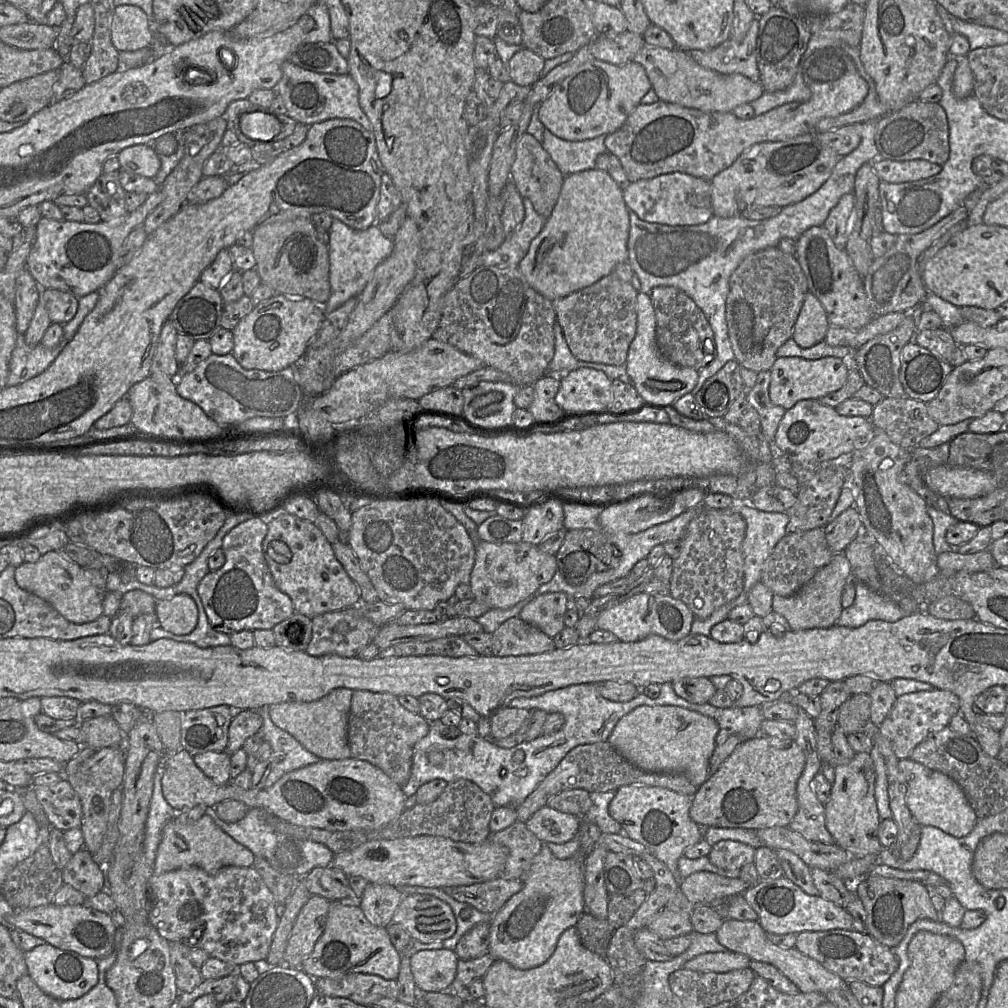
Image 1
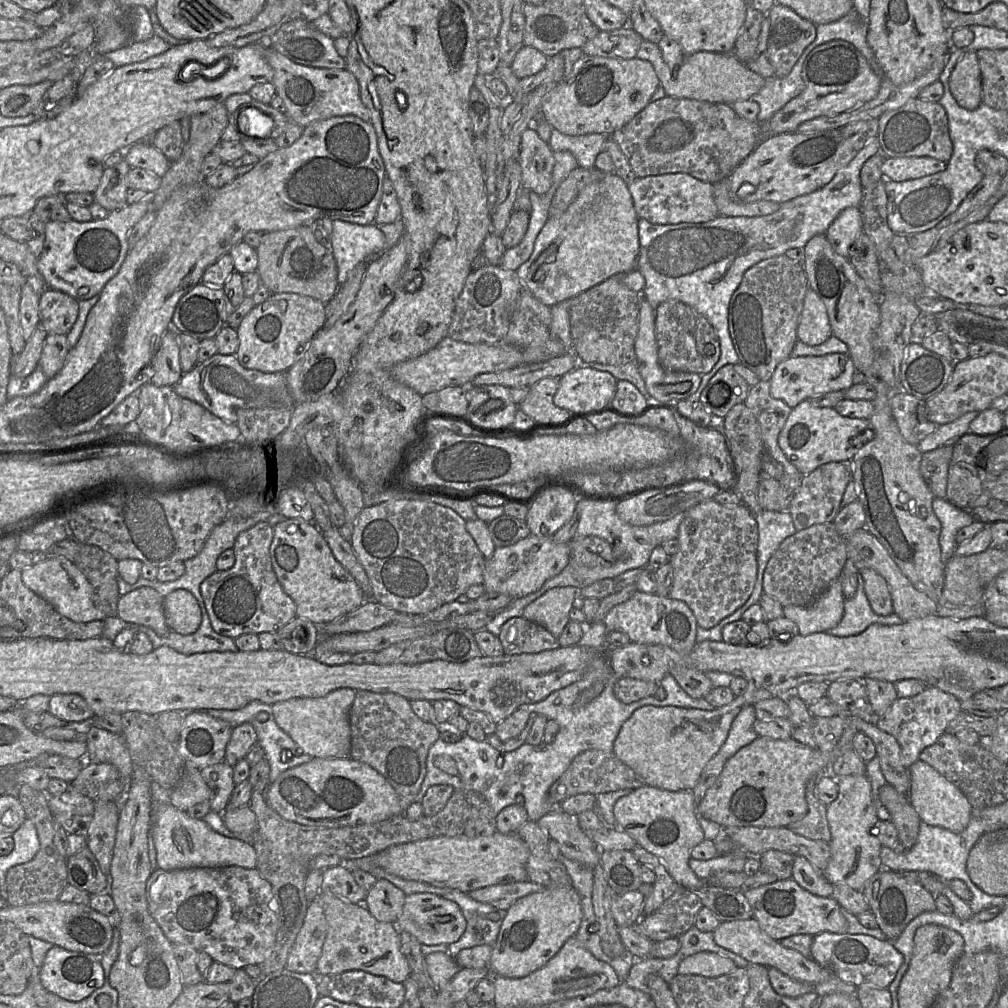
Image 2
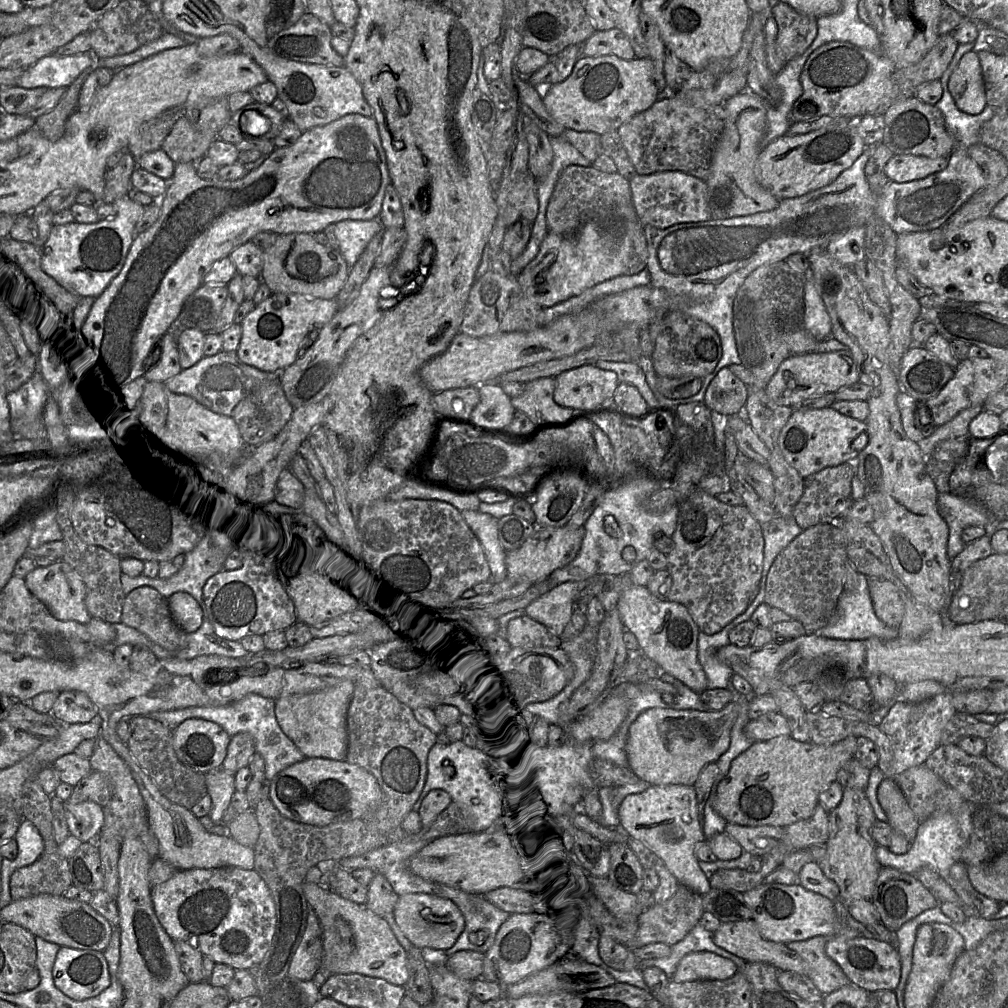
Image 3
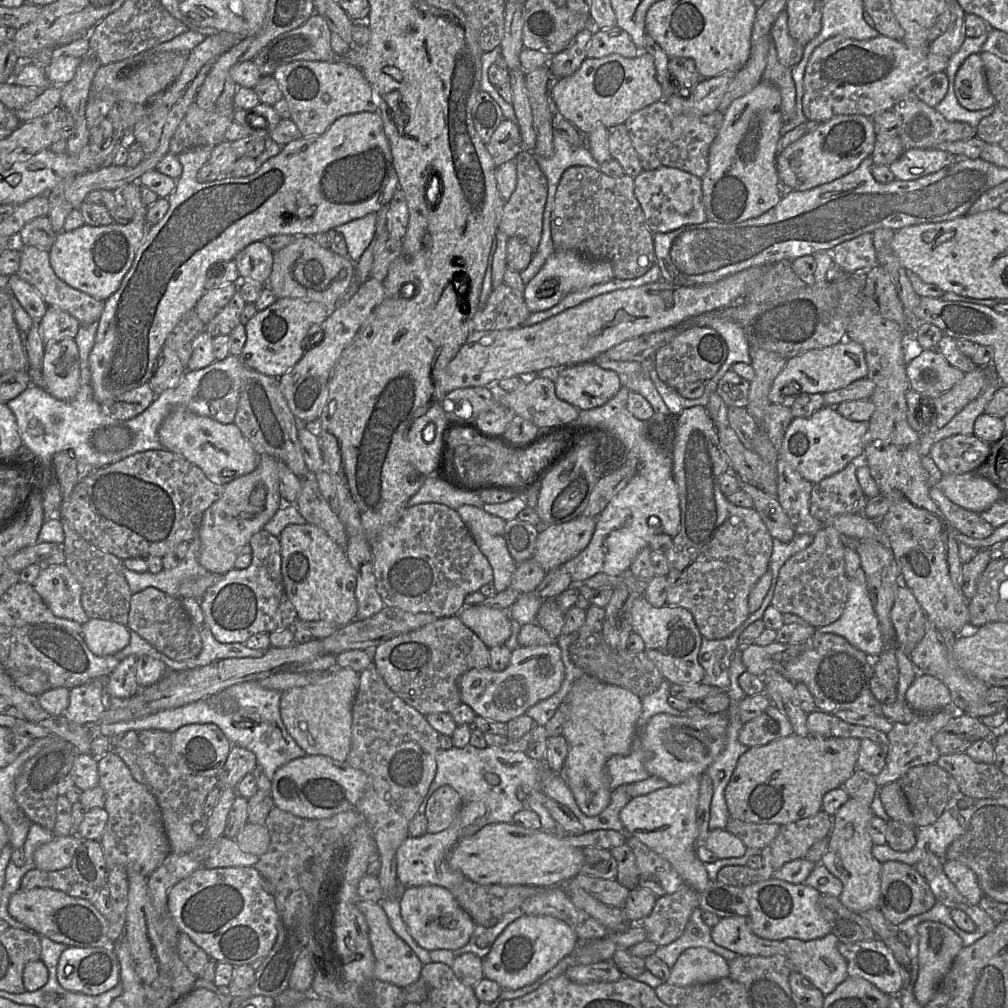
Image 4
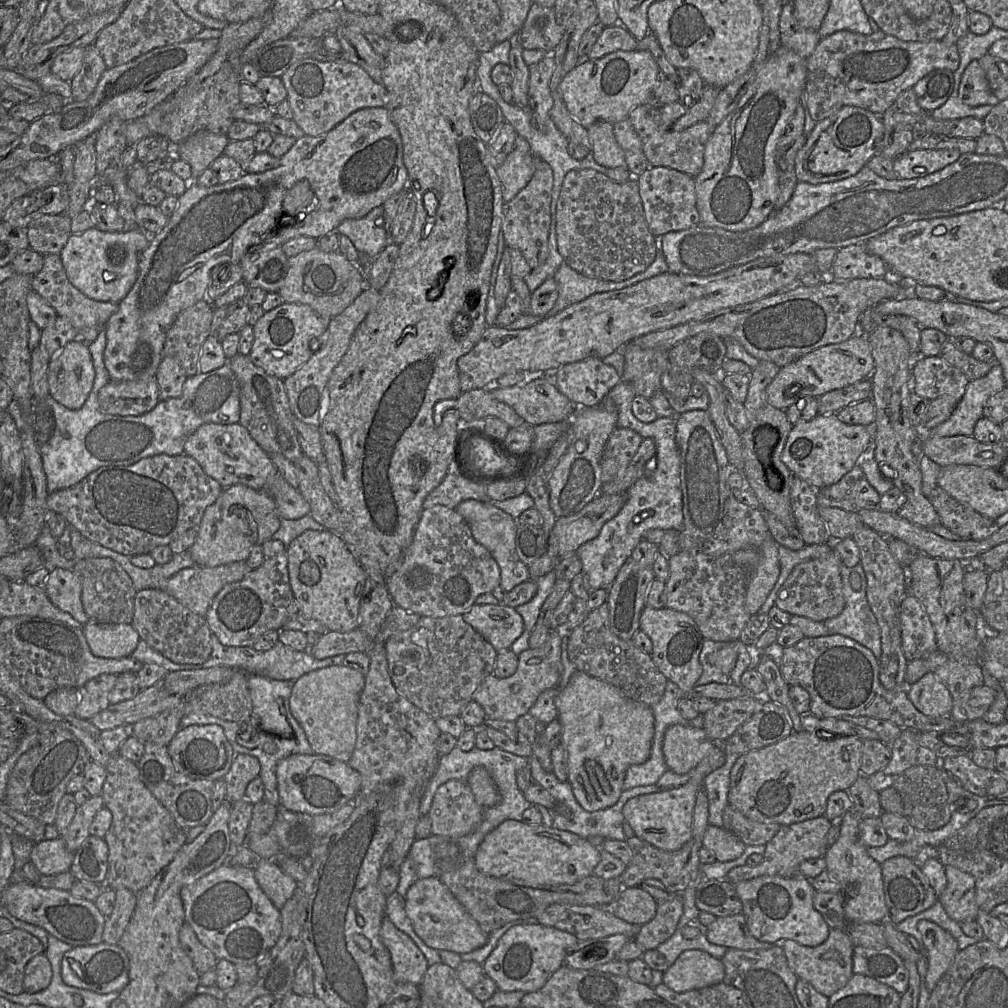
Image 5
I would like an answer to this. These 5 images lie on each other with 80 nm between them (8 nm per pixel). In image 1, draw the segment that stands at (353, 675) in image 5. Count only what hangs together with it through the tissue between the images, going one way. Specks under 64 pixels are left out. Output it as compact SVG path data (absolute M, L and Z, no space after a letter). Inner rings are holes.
M337 688L317 701L285 702L268 707L273 724L294 737L306 750L326 760L351 757L348 743L348 718L353 690Z

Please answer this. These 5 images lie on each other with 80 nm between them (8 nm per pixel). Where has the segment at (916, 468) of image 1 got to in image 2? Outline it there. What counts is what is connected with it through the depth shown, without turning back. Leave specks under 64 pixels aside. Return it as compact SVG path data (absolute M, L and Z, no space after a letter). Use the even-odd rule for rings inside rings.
M945 445L922 453L920 472L934 497L946 499L949 464L953 454L953 445Z

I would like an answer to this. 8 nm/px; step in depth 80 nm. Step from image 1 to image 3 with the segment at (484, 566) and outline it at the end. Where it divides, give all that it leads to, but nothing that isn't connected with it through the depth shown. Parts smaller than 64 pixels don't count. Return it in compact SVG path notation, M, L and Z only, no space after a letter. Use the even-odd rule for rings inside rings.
M567 526L560 528L546 527L536 531L520 548L506 551L507 577L523 576L533 584L547 579L553 571L566 566L574 560L579 553L584 536L584 527L577 529L569 529Z

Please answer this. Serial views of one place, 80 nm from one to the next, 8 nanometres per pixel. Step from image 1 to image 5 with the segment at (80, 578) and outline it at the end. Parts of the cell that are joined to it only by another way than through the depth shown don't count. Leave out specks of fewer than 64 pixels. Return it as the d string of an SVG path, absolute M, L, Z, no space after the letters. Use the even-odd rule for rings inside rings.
M63 568L51 569L46 579L45 592L57 608L69 613L81 624L89 621L81 600L81 584L72 571Z

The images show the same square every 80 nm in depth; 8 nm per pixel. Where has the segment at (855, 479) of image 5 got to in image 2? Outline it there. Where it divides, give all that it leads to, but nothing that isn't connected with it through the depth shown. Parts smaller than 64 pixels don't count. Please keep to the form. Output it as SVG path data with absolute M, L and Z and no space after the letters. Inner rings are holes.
M851 460L829 462L819 466L809 475L803 476L802 483L787 510L792 517L796 531L804 530L812 525L833 523L833 520L842 508L843 495L851 480Z

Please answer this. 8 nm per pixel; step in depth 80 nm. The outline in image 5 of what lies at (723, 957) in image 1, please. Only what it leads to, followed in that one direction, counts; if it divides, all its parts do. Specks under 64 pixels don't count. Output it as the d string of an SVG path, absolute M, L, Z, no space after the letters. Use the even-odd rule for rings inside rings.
M686 950L664 972L662 981L681 993L721 983L724 977L722 960L702 950Z

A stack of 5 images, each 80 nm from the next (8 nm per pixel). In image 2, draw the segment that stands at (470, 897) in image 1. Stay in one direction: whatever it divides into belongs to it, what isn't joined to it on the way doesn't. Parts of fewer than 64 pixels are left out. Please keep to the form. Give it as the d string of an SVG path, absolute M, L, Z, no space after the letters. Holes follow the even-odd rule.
M529 881L513 882L472 890L468 895L479 902L490 904L500 910L507 910L517 900L543 889L541 885Z

